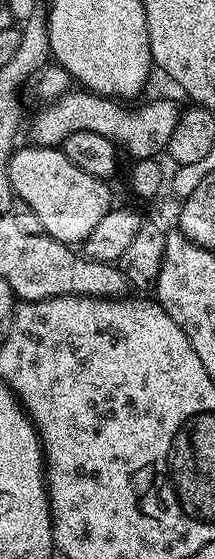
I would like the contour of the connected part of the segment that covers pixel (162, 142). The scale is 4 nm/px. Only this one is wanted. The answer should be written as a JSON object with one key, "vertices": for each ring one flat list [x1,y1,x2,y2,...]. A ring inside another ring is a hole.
{"vertices":[[68,91,44,106,46,109,33,121,32,140,36,144,57,147,67,139,67,135,75,135,75,131,95,131,98,135,107,135,107,139,111,139,113,144,122,150,127,149,130,158,142,161,148,157,157,157,168,150,171,134,175,132,175,123,179,123,183,112,182,106,177,106,173,101,151,101,145,107,133,109,129,113,128,107,125,106,128,104,118,103,112,97,100,97,98,93,88,91,76,92]]}

